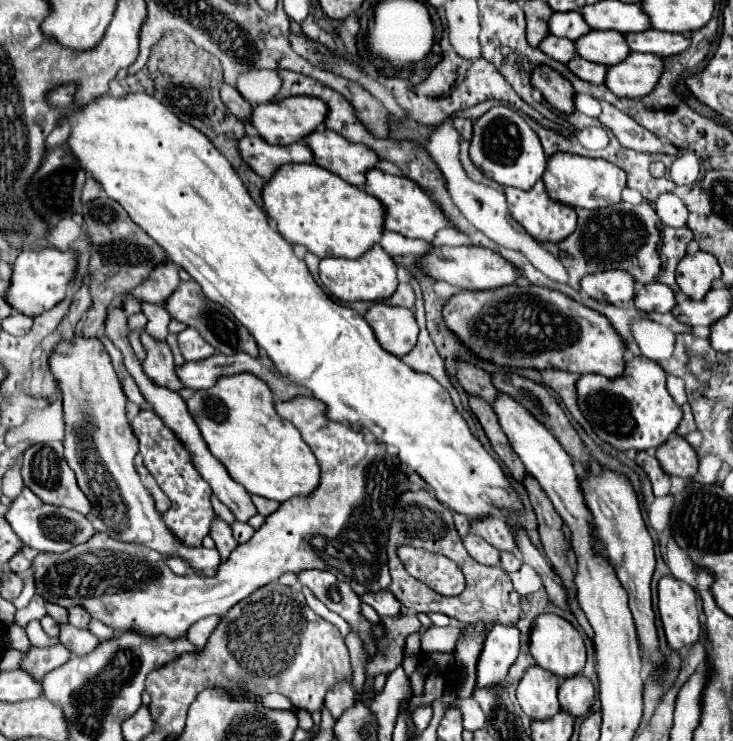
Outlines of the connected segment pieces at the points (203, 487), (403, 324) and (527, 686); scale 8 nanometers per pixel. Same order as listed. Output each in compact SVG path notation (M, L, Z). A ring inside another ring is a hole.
M141 410L133 420L131 420L133 432L139 438L139 450L143 454L143 462L147 470L153 474L157 480L159 488L169 496L171 508L163 514L163 520L167 528L187 546L201 546L201 540L209 534L211 522L215 520L215 512L211 508L211 488L209 484L201 478L197 472L189 450L183 446L181 440L169 430L163 420L153 412L153 410Z
M373 304L365 314L365 320L373 328L379 344L393 356L401 358L411 352L411 348L415 348L419 328L411 310Z
M533 664L525 670L517 686L517 702L531 720L547 720L555 716L561 706L557 700L559 678L553 672Z

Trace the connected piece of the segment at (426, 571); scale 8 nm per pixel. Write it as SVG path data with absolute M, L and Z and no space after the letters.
M401 546L397 550L401 562L409 570L409 574L435 592L443 596L457 596L465 588L465 578L463 572L449 560L447 556L413 548L413 546Z

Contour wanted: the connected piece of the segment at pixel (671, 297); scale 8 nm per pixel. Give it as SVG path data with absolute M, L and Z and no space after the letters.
M653 282L647 284L643 288L637 290L635 294L635 306L645 310L647 314L651 312L671 312L675 308L677 300L675 294L669 286L661 284L661 282Z

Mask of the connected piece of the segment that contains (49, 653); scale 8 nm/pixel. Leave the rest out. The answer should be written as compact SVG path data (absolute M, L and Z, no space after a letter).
M63 644L49 646L49 648L35 648L33 646L25 654L25 660L23 660L23 666L21 668L25 672L29 672L31 676L35 676L37 680L41 680L47 672L51 672L53 668L59 668L69 658L71 658L71 652Z

